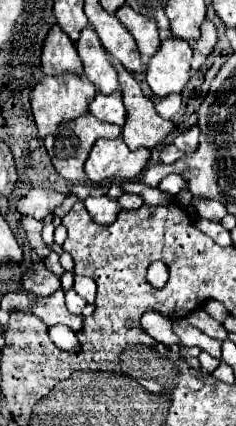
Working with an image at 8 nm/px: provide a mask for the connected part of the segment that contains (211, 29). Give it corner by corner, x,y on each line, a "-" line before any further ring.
205,21
201,25
201,39
195,41
191,47
193,51
199,51
203,55
209,55
217,45
217,29
215,29
215,23
213,21

